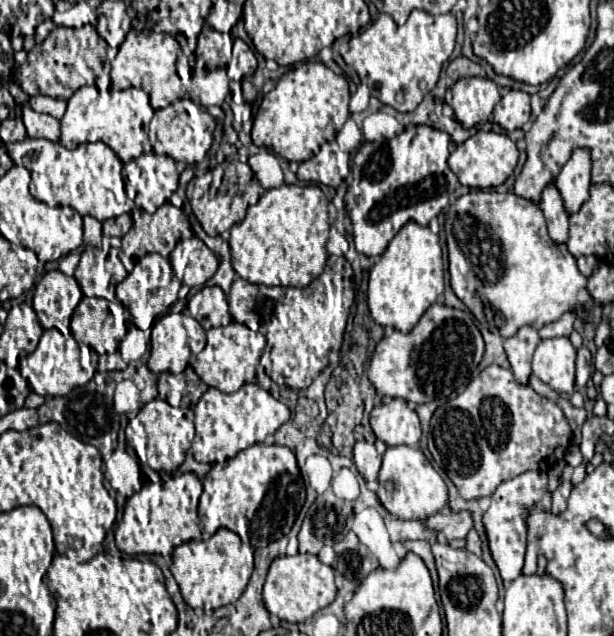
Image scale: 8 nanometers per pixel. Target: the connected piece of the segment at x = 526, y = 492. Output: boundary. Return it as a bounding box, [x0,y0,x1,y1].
[484,470,548,582]

